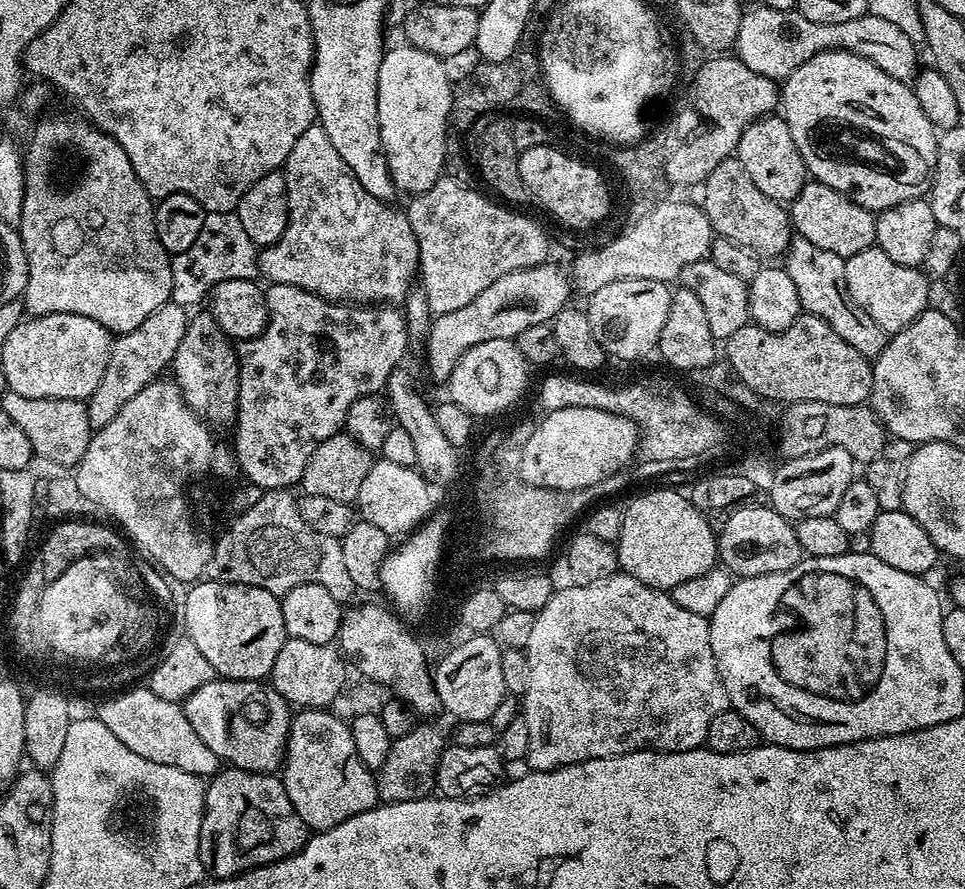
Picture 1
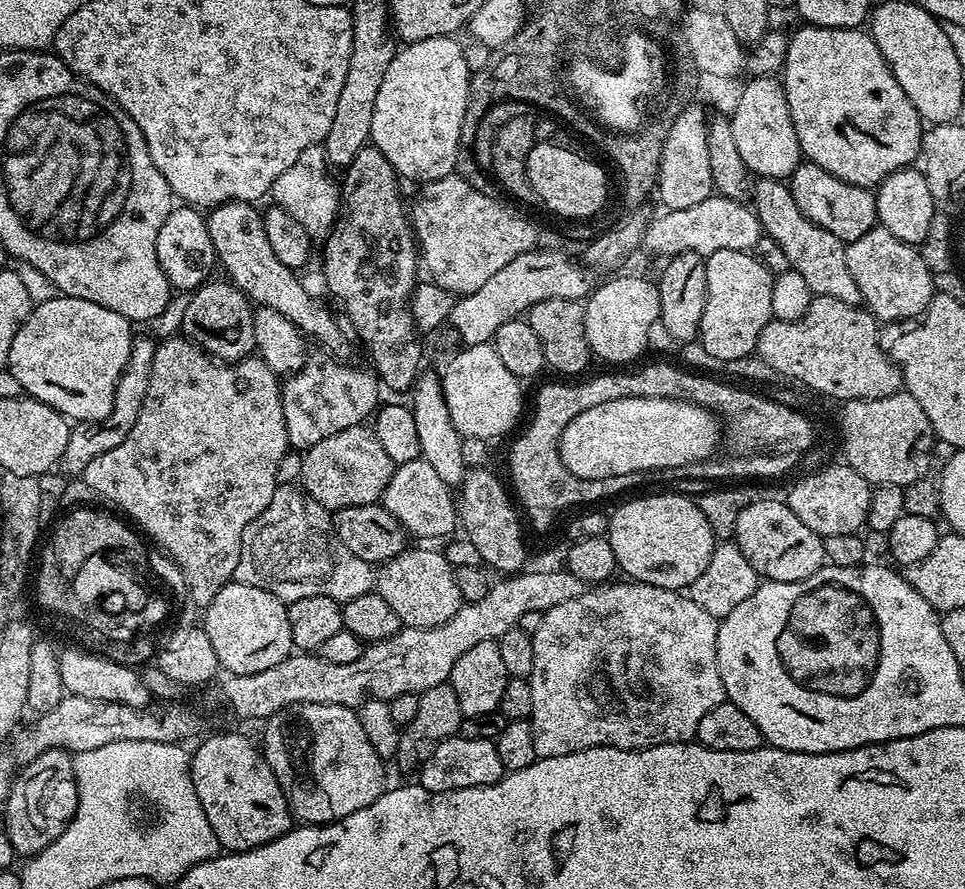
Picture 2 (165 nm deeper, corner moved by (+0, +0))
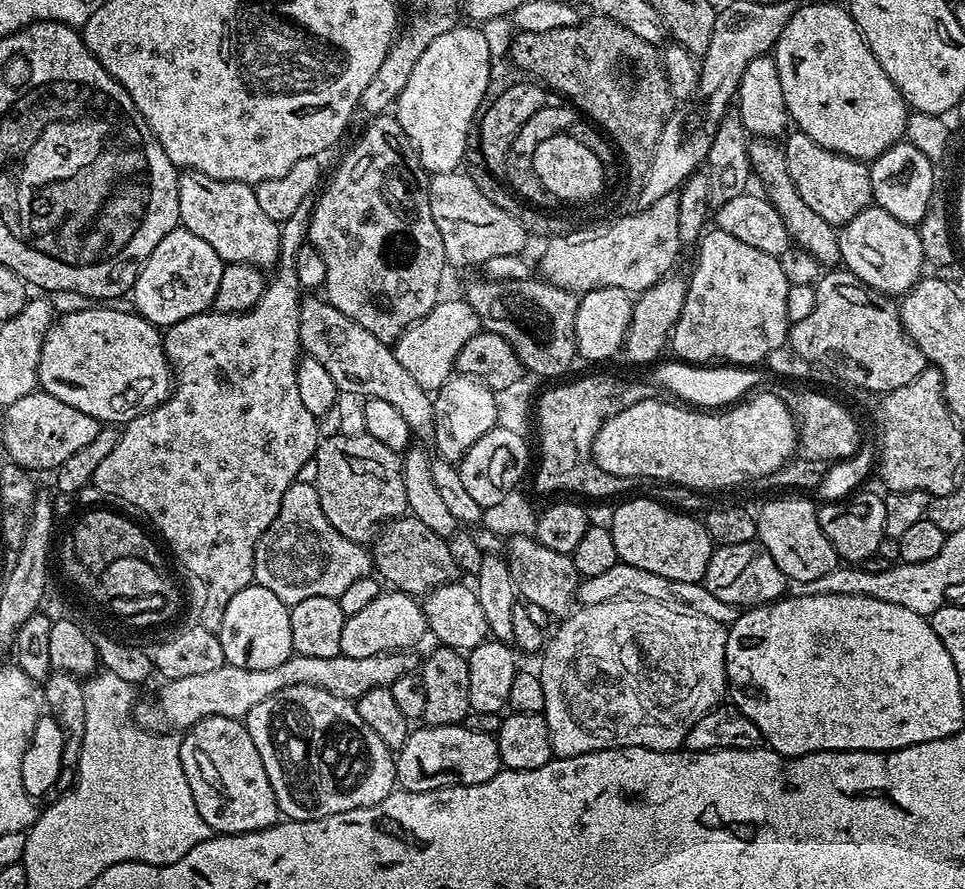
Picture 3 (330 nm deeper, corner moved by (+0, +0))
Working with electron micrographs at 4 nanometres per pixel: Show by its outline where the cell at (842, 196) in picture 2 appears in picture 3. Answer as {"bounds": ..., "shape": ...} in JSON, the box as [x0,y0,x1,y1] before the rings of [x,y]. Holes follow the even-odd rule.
{"bounds":[782,130,872,226],"shape":[[[799,130],[793,131],[783,141],[782,147],[786,154],[786,167],[790,170],[790,178],[794,178],[798,194],[802,194],[802,202],[806,202],[818,218],[833,226],[843,226],[872,204],[870,170],[865,161],[826,150],[826,146],[818,146],[814,138]]]}

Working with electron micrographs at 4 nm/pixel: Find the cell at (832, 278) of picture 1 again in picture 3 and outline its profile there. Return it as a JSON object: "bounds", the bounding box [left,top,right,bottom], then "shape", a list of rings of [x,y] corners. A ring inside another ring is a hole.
{"bounds":[748,136,840,266],"shape":[[[753,136],[748,141],[748,157],[752,163],[755,179],[760,179],[763,195],[778,210],[782,222],[786,222],[786,230],[791,243],[797,248],[814,254],[814,258],[822,266],[840,264],[840,247],[838,246],[837,229],[830,222],[818,218],[806,202],[802,202],[802,194],[794,186],[794,178],[790,178],[790,170],[786,167],[786,154],[783,147],[775,139],[766,136]]]}

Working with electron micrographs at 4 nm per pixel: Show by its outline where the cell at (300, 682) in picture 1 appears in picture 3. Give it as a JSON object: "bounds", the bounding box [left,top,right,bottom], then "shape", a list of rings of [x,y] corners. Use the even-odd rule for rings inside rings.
{"bounds":[340,590,428,658],"shape":[[[381,590],[374,602],[369,602],[358,614],[347,617],[342,626],[342,650],[340,655],[346,658],[374,658],[374,654],[383,652],[399,652],[401,650],[415,649],[419,642],[428,632],[428,623],[424,617],[421,601],[417,597],[395,590]]]}

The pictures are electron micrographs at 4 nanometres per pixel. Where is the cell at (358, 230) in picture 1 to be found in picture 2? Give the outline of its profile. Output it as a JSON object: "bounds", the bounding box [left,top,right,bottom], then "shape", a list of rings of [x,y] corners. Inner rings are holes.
{"bounds":[270,147,342,238],"shape":[[[323,147],[307,148],[302,150],[298,162],[294,162],[290,170],[278,174],[270,193],[271,199],[276,199],[273,201],[279,207],[285,208],[294,219],[302,222],[308,235],[313,238],[327,237],[342,211],[342,188],[337,181],[336,184],[332,181],[331,174]]]}

